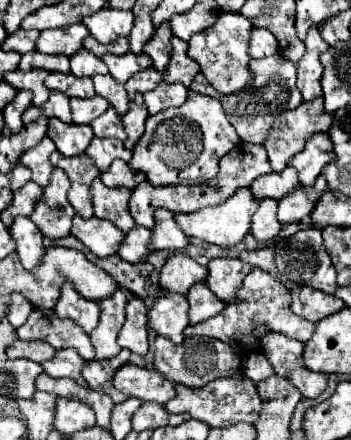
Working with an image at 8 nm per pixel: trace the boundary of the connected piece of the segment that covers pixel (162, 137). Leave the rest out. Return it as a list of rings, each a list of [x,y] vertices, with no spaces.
[[[190,91],[184,105],[148,117],[146,131],[132,149],[134,157],[128,165],[130,169],[144,173],[152,185],[202,185],[216,177],[218,161],[232,151],[236,143],[238,135],[220,101]]]

